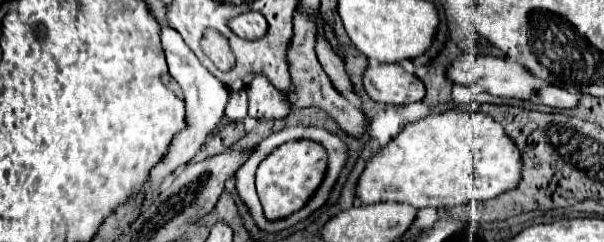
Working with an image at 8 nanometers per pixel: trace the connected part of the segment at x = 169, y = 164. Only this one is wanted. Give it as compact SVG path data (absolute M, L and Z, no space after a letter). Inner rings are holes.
M162 26L162 46L164 46L164 52L166 52L166 62L168 62L168 68L170 68L170 74L176 78L176 82L180 84L182 92L184 92L184 98L186 98L186 112L188 112L188 118L190 124L186 126L186 132L180 132L176 138L174 138L174 144L170 144L170 156L166 156L166 160L162 164L158 164L158 168L154 168L154 172L150 172L150 180L146 182L144 186L144 192L136 194L132 200L142 200L146 190L160 182L162 178L166 178L176 166L180 164L186 164L194 152L200 148L202 140L212 132L212 128L218 124L218 120L224 116L224 108L226 108L226 100L228 100L228 88L216 80L214 76L210 76L210 72L206 72L202 68L202 64L198 62L198 58L194 56L194 52L190 52L190 48L184 44L182 36L174 30L174 28L168 28L168 26Z

